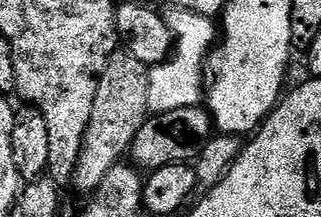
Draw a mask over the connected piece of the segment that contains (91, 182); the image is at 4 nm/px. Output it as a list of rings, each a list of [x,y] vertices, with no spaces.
[[[118,51],[111,55],[107,67],[95,91],[95,103],[91,107],[91,119],[85,128],[81,154],[71,178],[74,185],[84,195],[92,195],[100,190],[103,179],[109,177],[112,169],[122,164],[121,157],[130,152],[133,140],[143,127],[145,118],[150,116],[147,103],[147,87],[149,86],[149,69],[139,59],[127,52]]]

